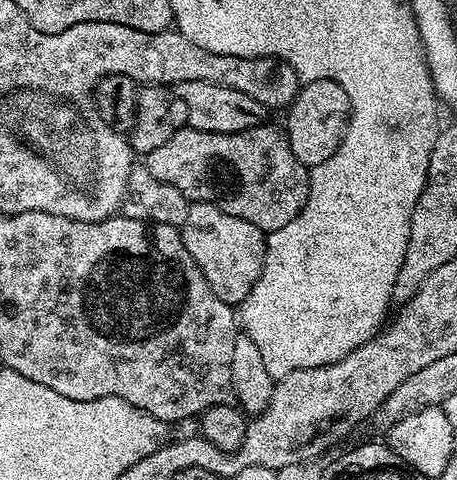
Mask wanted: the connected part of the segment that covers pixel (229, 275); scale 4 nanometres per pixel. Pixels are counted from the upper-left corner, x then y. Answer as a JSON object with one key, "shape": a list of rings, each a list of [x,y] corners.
{"shape":[[[191,201],[179,227],[179,236],[185,249],[189,249],[189,257],[201,269],[209,289],[221,301],[238,305],[249,297],[257,277],[261,277],[263,253],[267,248],[265,233],[257,225],[249,225],[249,221],[241,221],[241,217],[233,217],[212,203]]]}

